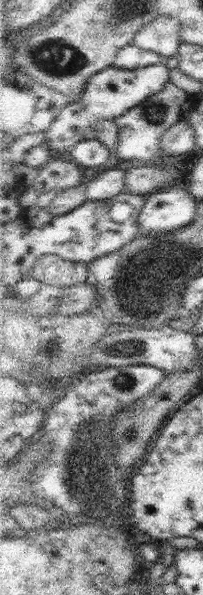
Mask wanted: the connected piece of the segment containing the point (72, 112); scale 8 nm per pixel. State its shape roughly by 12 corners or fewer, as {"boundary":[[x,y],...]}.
{"boundary":[[112,65],[47,130],[72,151],[85,133],[165,91],[172,69]]}

